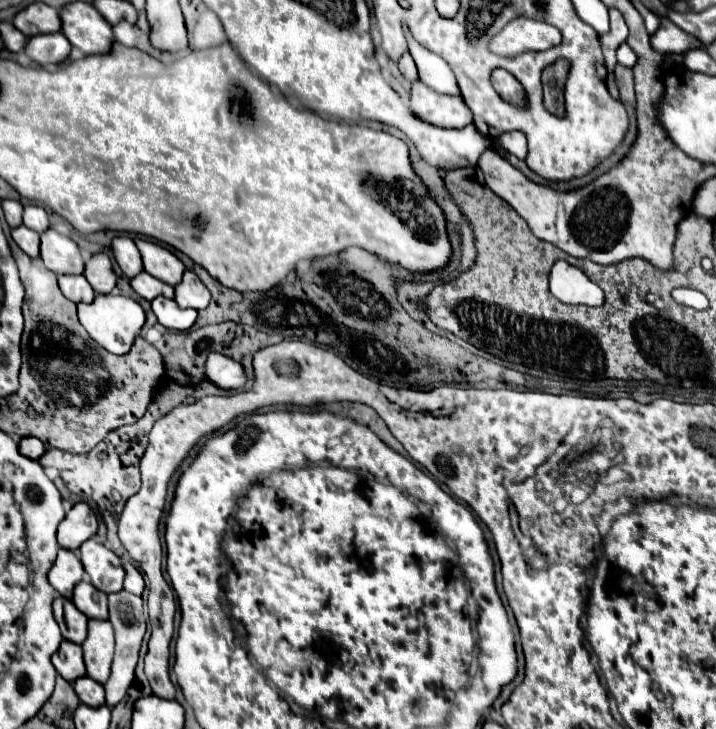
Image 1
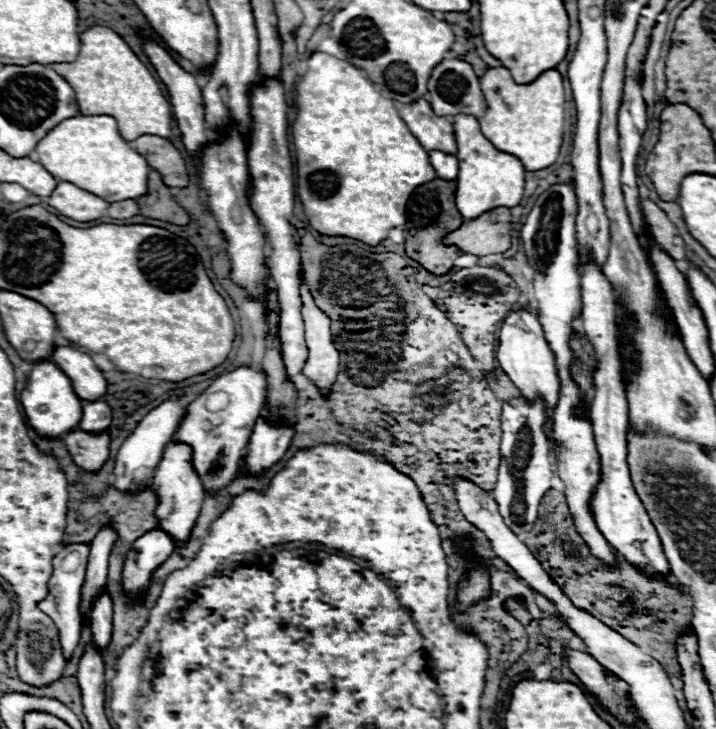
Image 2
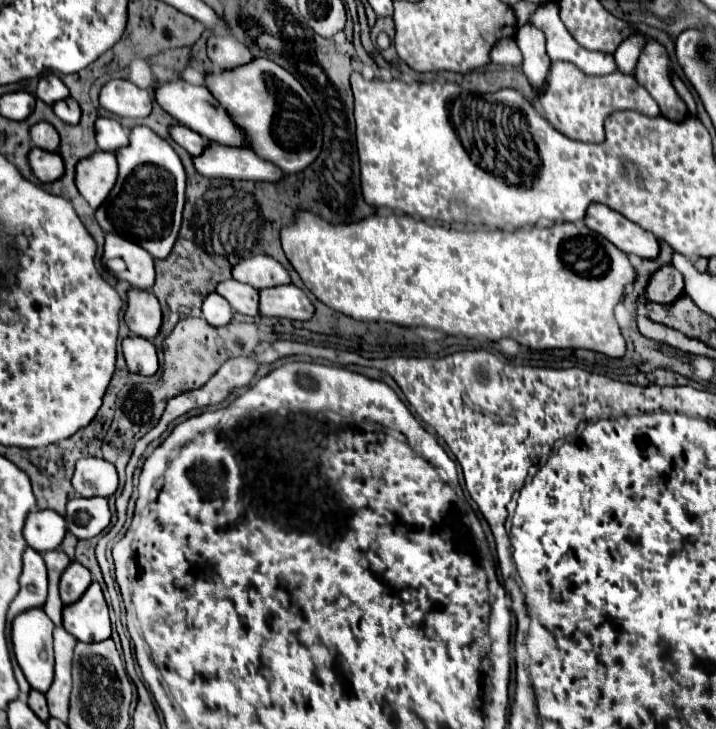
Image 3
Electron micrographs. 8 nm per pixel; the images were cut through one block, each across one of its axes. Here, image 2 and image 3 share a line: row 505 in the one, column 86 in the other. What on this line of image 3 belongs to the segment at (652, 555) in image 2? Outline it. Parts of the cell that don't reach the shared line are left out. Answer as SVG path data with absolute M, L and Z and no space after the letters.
M92 582L84 596L62 612L64 628L80 642L100 642L110 636L110 614L98 582Z

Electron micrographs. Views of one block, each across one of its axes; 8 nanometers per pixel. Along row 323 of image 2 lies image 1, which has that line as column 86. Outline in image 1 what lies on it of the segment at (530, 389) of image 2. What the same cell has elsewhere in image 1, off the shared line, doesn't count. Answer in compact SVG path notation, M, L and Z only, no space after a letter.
M86 502L74 504L66 518L58 526L58 544L68 550L76 550L90 536L96 534L96 514Z

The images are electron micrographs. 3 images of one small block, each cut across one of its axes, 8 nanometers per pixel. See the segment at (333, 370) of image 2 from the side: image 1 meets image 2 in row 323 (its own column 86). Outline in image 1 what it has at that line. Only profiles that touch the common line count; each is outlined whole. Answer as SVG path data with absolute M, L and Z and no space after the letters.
M96 294L96 298L90 304L78 304L78 318L86 332L112 354L128 354L134 344L134 338L144 326L142 306L132 298L114 294Z

